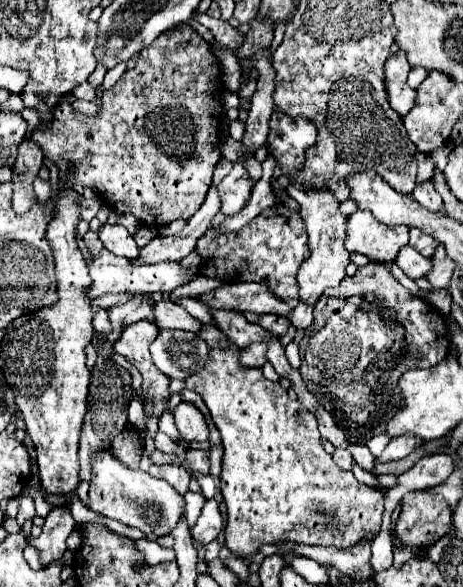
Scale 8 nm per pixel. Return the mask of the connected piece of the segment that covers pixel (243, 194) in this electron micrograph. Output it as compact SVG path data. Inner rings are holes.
M236 163L234 169L218 185L218 193L222 199L220 211L226 215L238 213L242 209L242 205L246 205L246 201L250 199L252 187L254 187L254 181L250 179L250 175L238 177L238 163Z

